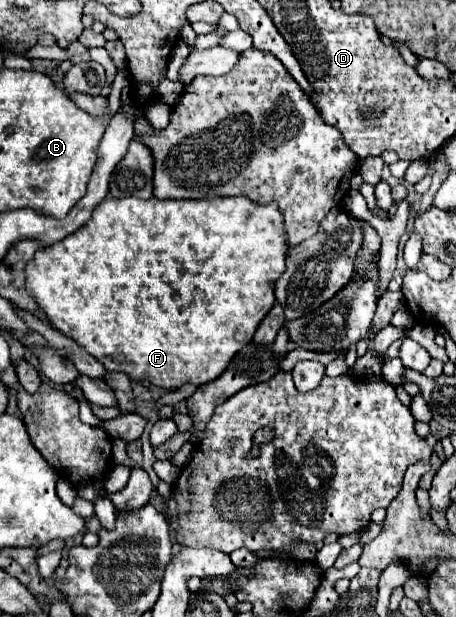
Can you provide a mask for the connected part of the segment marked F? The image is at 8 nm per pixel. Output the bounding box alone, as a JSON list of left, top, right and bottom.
[26,197,288,389]

